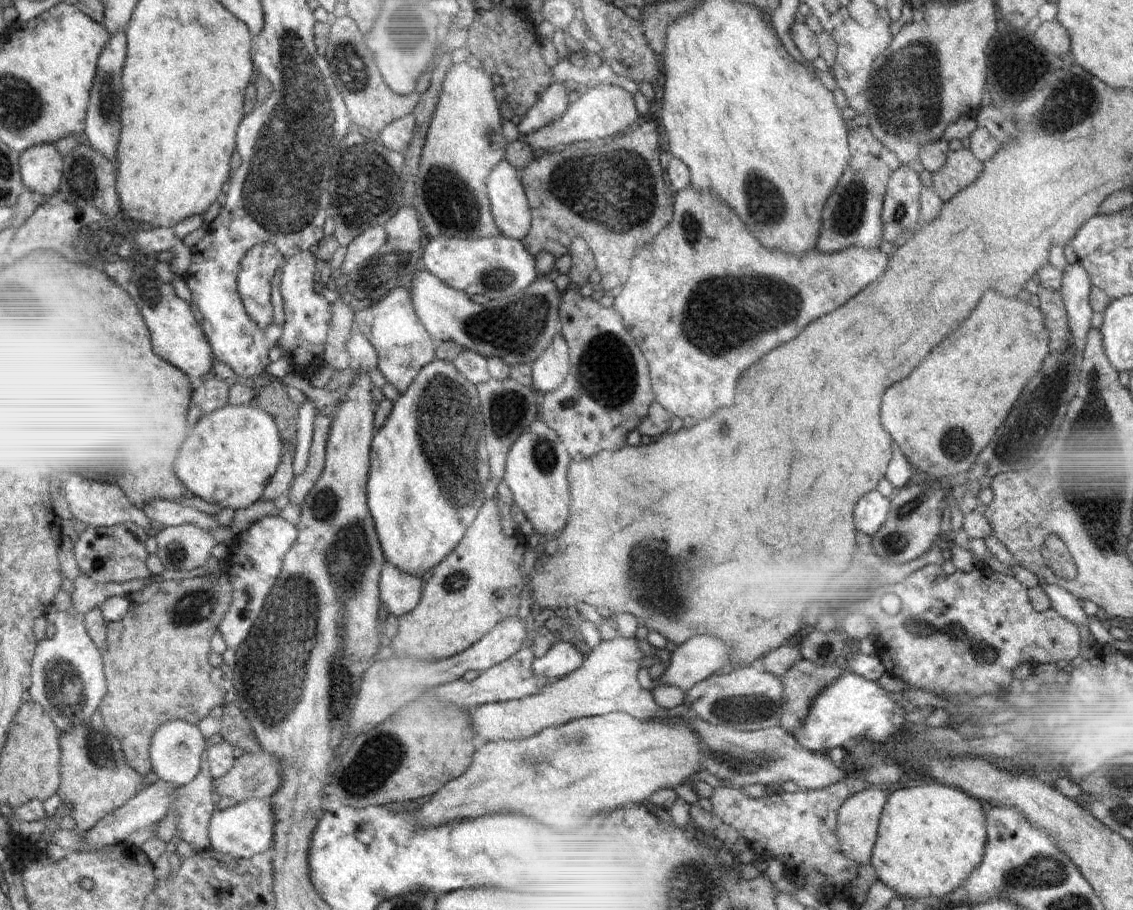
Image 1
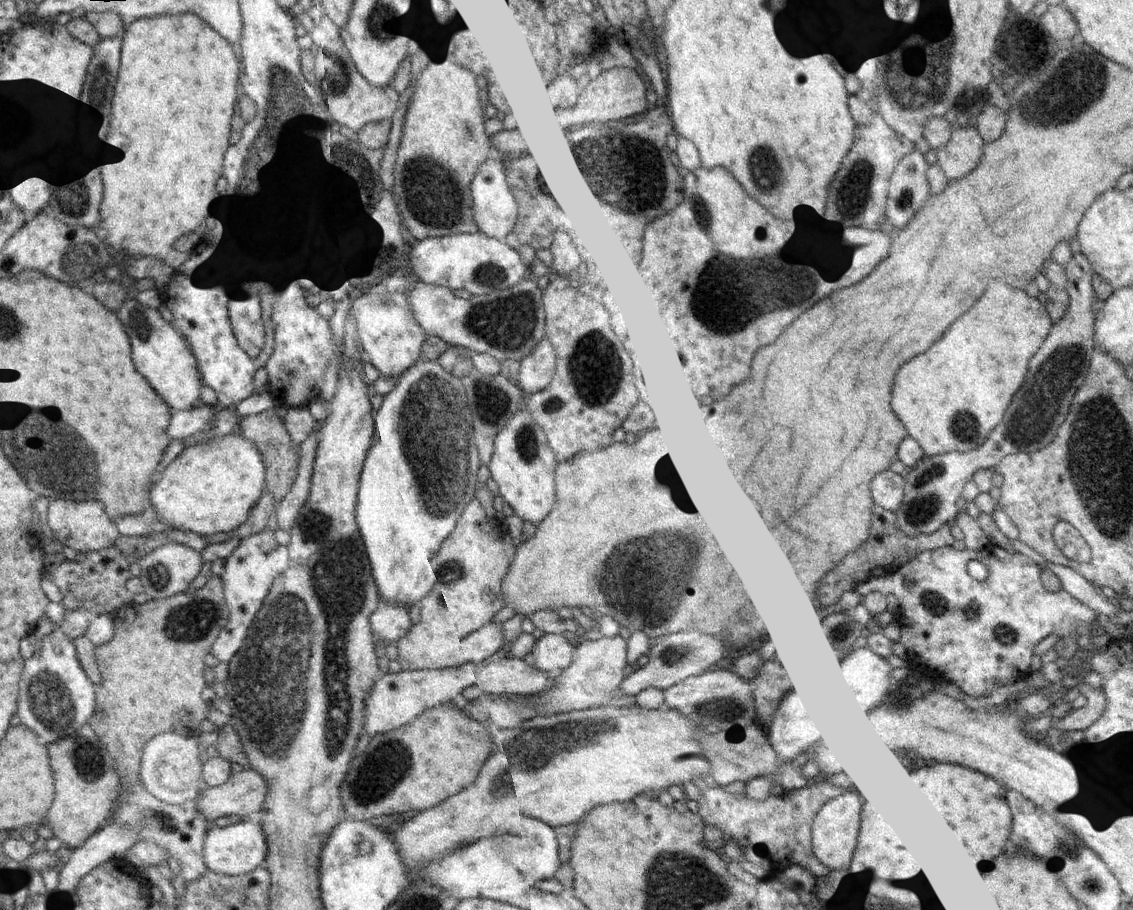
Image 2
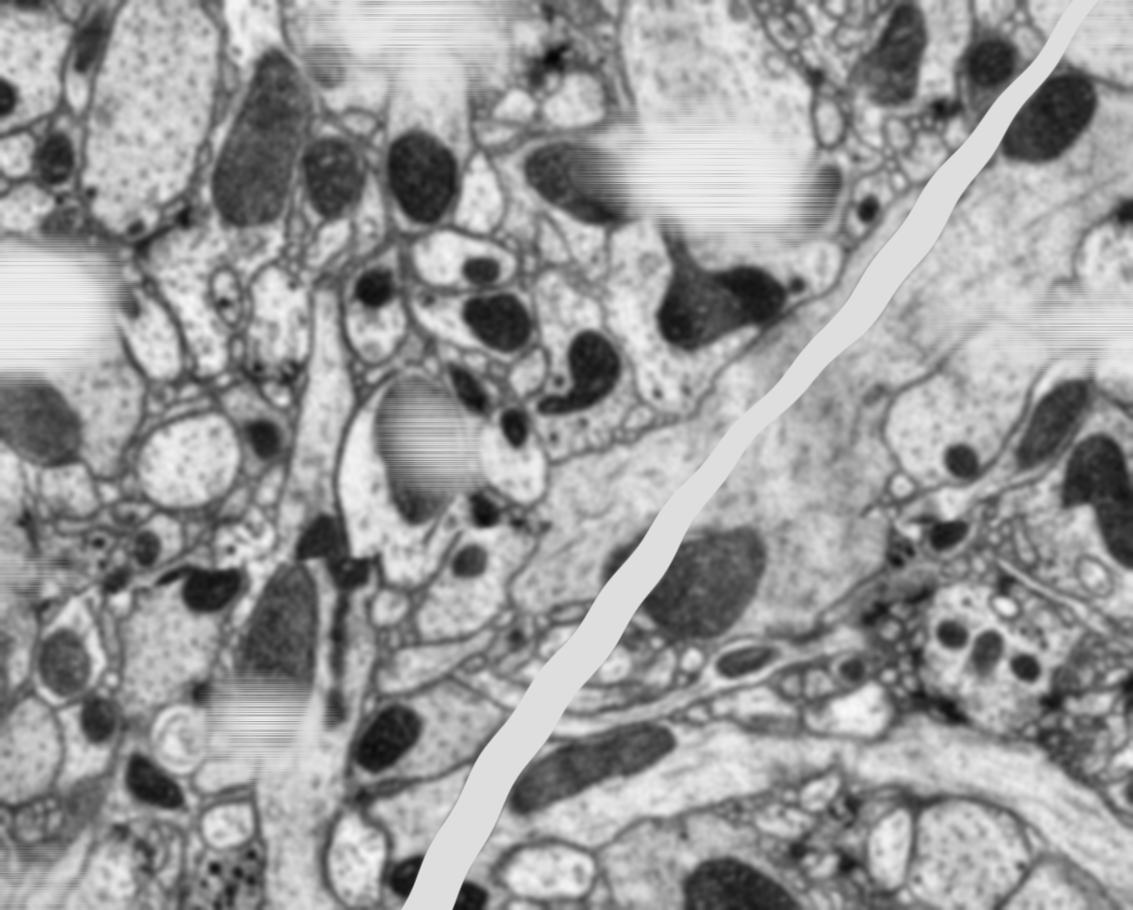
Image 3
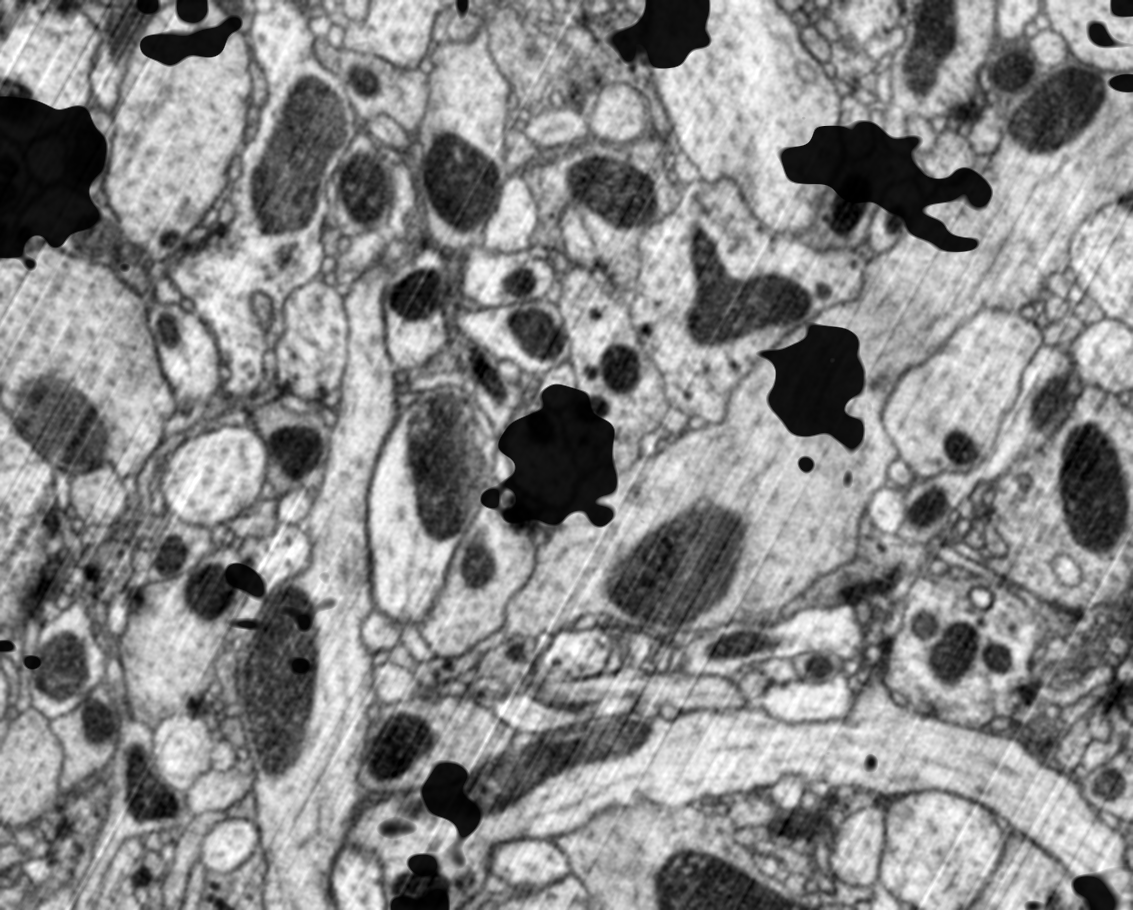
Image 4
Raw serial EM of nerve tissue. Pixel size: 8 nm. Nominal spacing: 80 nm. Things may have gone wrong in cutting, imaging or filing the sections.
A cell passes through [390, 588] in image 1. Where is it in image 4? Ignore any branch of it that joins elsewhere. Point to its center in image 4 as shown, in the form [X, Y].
[380, 633]

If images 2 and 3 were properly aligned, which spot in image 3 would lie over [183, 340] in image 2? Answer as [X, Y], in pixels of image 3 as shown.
[162, 307]

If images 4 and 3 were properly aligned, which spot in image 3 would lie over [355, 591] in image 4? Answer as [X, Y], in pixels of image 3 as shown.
[355, 579]

